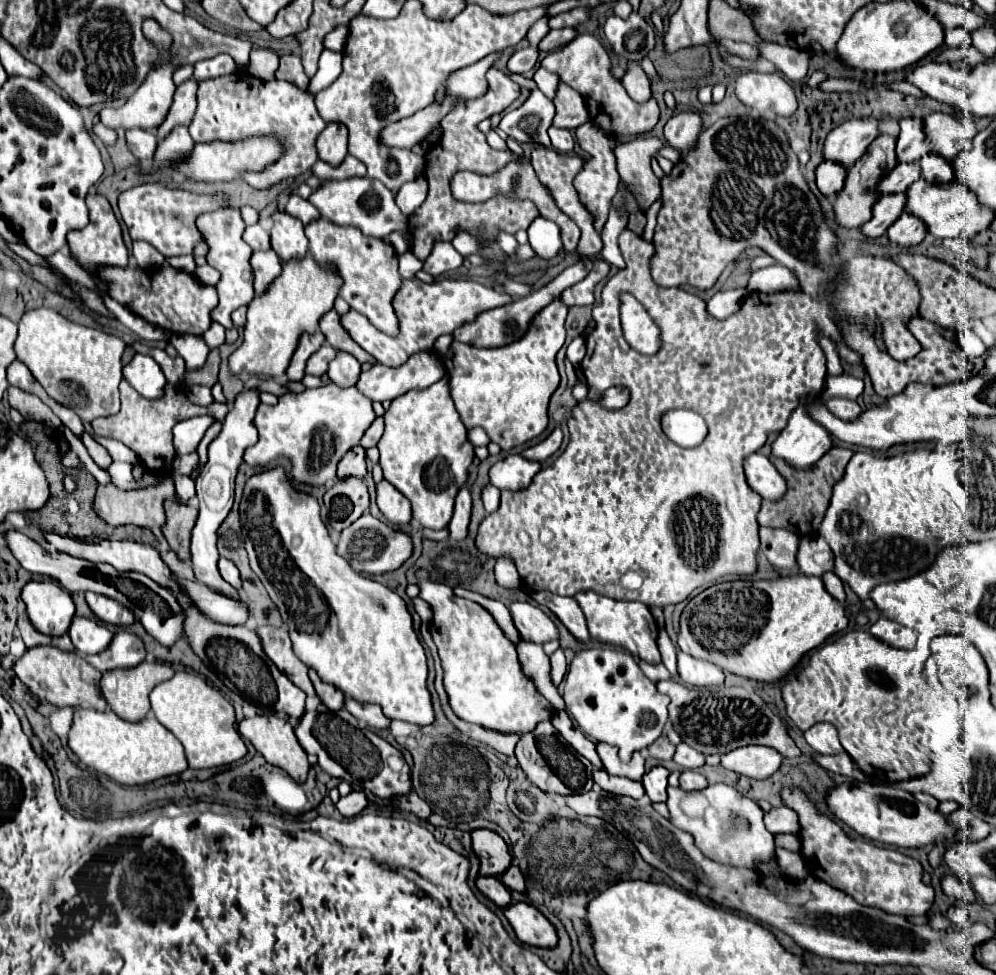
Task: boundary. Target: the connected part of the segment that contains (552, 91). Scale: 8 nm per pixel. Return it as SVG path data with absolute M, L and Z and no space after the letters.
M540 67L540 69L534 73L534 81L538 83L538 89L544 91L550 99L556 95L556 89L558 89L558 83L560 83L560 79L556 77L556 73L550 73L550 71L546 71L544 67Z

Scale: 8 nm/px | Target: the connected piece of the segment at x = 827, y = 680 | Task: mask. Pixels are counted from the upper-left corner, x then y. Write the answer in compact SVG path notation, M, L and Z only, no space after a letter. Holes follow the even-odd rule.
M862 629L848 631L838 639L834 639L832 643L822 643L810 653L808 665L802 667L794 679L784 683L782 697L786 703L786 713L802 731L810 729L820 721L836 725L842 747L856 761L856 765L866 771L866 775L880 771L880 775L886 777L890 783L922 777L930 771L934 751L962 751L962 735L964 735L962 723L966 717L964 699L958 699L954 693L944 689L940 681L942 667L936 663L930 645L932 639L922 637L916 631L914 649L896 649L884 645L880 639ZM885 703L896 705L896 711L892 713L896 719L894 725L886 725L881 720L886 713L886 707L883 706Z

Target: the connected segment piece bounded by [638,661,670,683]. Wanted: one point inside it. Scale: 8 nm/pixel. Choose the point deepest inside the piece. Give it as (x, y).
(658, 672)

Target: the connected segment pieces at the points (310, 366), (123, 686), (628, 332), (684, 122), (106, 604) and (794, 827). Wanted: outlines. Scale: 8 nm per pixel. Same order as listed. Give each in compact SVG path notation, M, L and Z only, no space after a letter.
M328 343L322 345L316 353L310 355L310 359L306 363L306 373L316 375L316 377L324 375L328 369L328 361L332 361L332 357L336 357L336 349L332 349Z
M142 661L140 665L136 667L128 667L128 669L114 669L114 671L106 671L102 675L102 681L100 681L100 689L102 689L102 695L104 699L110 703L112 711L116 715L120 715L122 719L126 721L140 721L148 715L150 711L150 701L148 701L148 695L150 691L170 679L174 675L172 667L164 665L164 663L148 663L148 661Z
M624 295L620 299L622 299L620 305L622 329L626 341L644 355L656 353L660 349L660 333L654 321L650 321L646 309L632 295Z
M682 111L672 115L672 119L664 127L664 139L670 147L678 149L680 153L688 153L696 147L698 135L702 131L702 117L694 111Z
M88 591L86 601L90 609L98 615L98 619L102 619L104 623L110 623L110 625L132 625L134 623L134 613L110 597Z
M774 807L772 811L765 813L764 823L770 833L798 833L798 813L790 807Z

